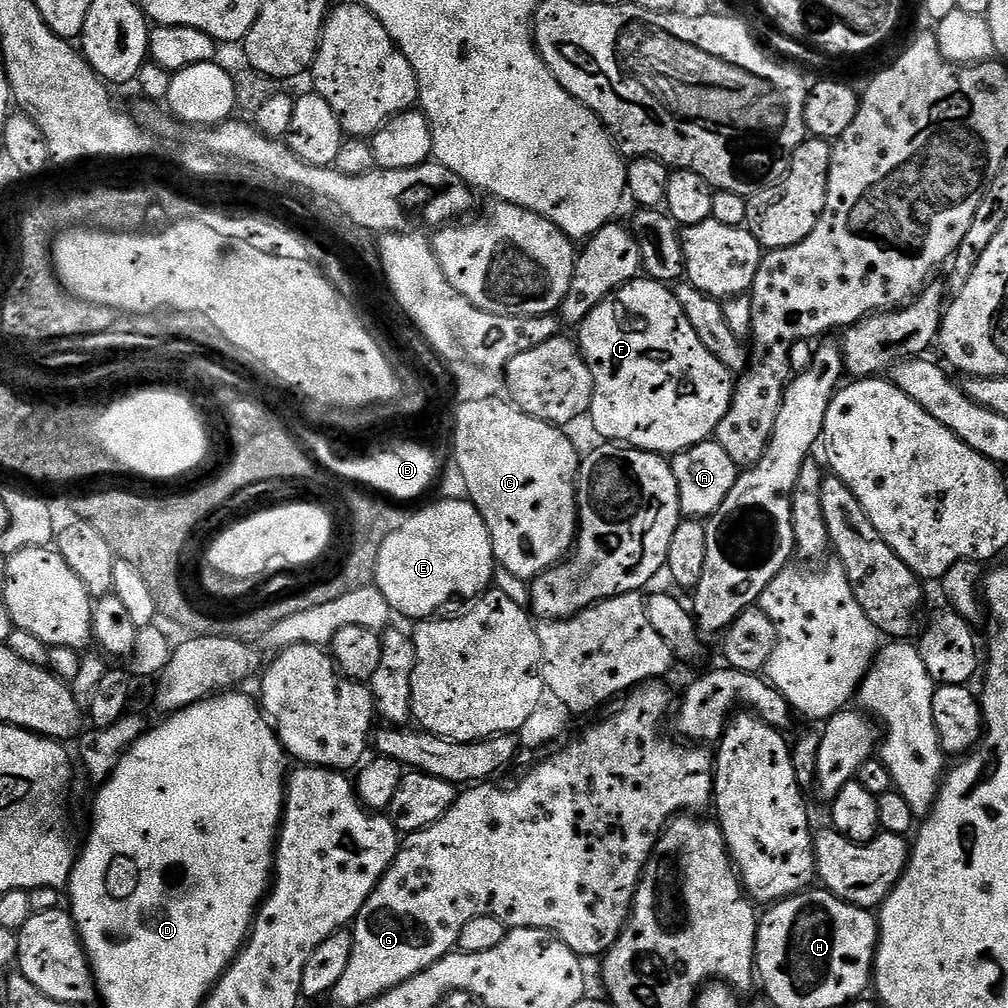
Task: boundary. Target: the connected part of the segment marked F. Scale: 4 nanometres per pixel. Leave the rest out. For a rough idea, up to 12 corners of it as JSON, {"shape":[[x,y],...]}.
{"shape":[[667,283],[578,325],[601,441],[711,441],[734,376]]}

